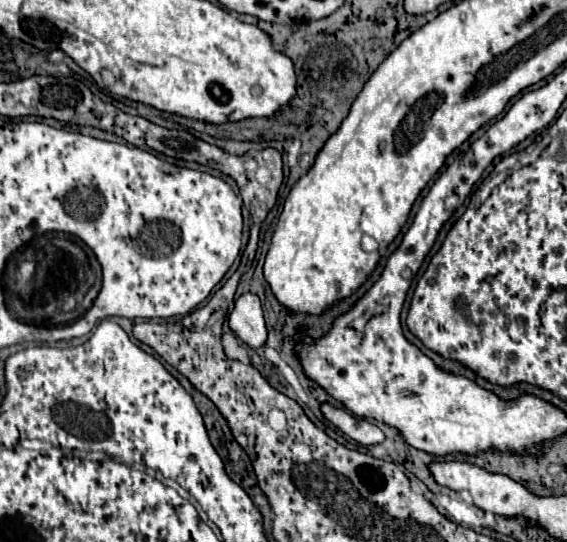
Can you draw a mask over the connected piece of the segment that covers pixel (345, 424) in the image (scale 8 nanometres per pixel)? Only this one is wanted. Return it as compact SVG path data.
M321 403L321 413L327 421L331 421L337 429L341 429L347 437L351 437L359 445L369 447L369 445L377 445L385 439L383 431L377 425L373 425L367 419L355 417L355 415L347 413L345 409L339 409L331 403Z

